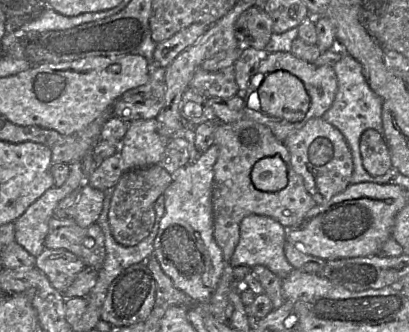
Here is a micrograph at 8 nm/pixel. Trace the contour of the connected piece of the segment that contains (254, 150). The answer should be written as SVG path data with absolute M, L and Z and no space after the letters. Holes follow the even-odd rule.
M245 117L231 123L218 122L213 145L218 147L212 185L213 238L226 263L238 243L239 225L244 217L252 214L268 216L289 229L299 225L317 205L307 192L302 177L294 171L287 147L274 136L268 126ZM264 157L276 157L286 164L288 183L282 190L263 192L253 186L250 179L251 168Z

